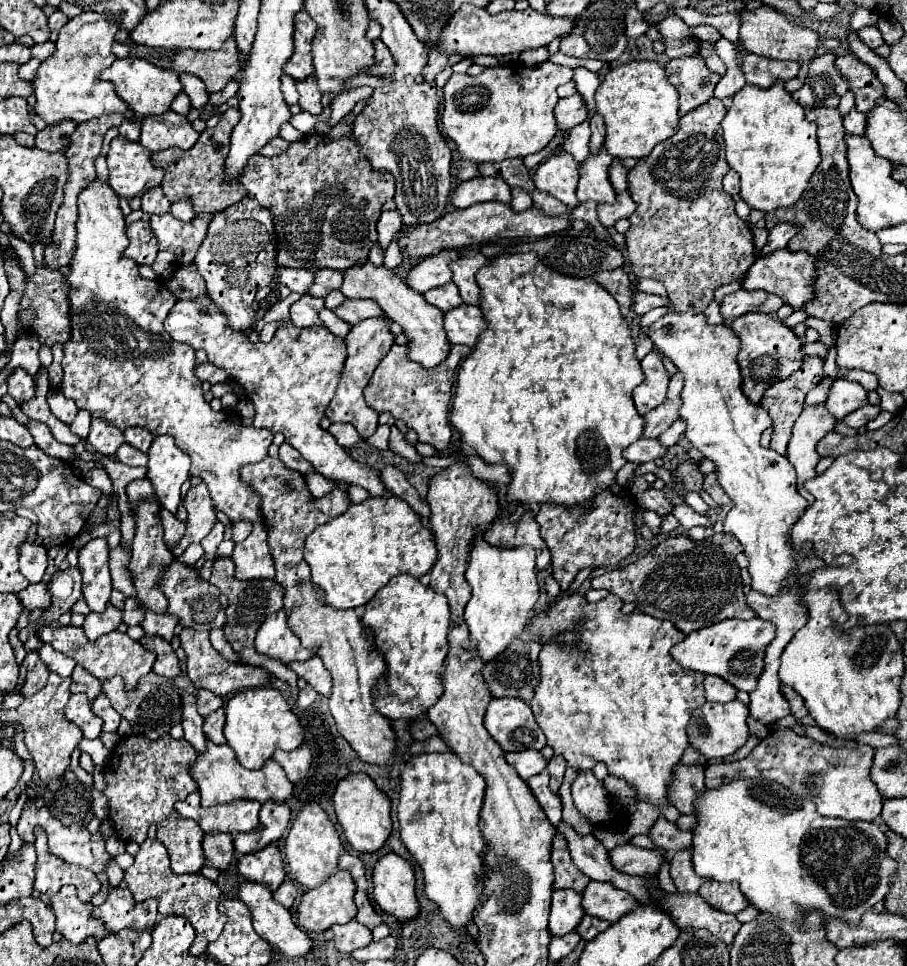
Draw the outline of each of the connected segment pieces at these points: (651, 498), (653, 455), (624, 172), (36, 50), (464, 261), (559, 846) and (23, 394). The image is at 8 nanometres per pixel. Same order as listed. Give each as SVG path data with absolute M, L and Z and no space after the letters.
M654 487L646 489L646 491L640 495L640 505L644 505L644 509L656 511L658 515L666 515L666 513L672 511L672 505L666 501L664 491L656 491Z
M638 439L628 449L624 449L624 457L632 463L648 463L666 455L666 447L658 439Z
M614 159L612 165L610 165L610 183L612 183L612 187L616 189L616 193L628 191L628 181L626 181L626 177L628 177L628 169L626 169L618 159Z
M46 41L46 43L42 43L42 45L34 45L34 47L32 47L32 55L34 55L36 59L44 61L44 59L48 59L48 57L54 53L54 49L56 49L56 45L54 45L52 41Z
M468 253L460 257L458 261L450 263L452 269L452 281L460 289L460 297L466 305L478 305L480 303L480 287L476 283L476 271L490 265L490 259L482 253Z
M556 833L552 841L552 865L554 865L554 889L574 889L576 893L584 893L586 885L590 883L590 877L578 873L578 867L570 857L570 849L562 833Z
M16 369L12 373L12 377L8 379L8 393L16 399L16 401L28 401L34 397L36 393L36 383L34 377L28 375L24 369Z

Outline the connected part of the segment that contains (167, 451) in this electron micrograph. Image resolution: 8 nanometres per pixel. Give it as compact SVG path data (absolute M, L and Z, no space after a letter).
M158 435L148 449L148 455L148 479L154 485L154 493L162 507L176 513L180 487L190 479L190 455L182 453L168 435Z

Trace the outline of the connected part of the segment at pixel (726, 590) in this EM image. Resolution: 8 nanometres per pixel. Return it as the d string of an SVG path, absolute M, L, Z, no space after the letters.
M674 535L658 543L652 551L640 557L636 563L630 563L620 569L606 571L592 579L594 589L608 589L618 595L624 603L634 603L642 613L654 615L658 619L672 621L684 635L690 631L702 629L706 625L724 621L724 619L754 619L756 613L746 605L744 585L740 581L740 567L736 565L736 555L742 553L742 543L734 535L712 535L702 541L692 541L686 535Z

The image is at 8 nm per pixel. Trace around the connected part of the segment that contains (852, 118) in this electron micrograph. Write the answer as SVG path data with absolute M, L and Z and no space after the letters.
M852 109L844 117L844 129L846 129L848 135L864 135L864 131L866 131L866 115Z

